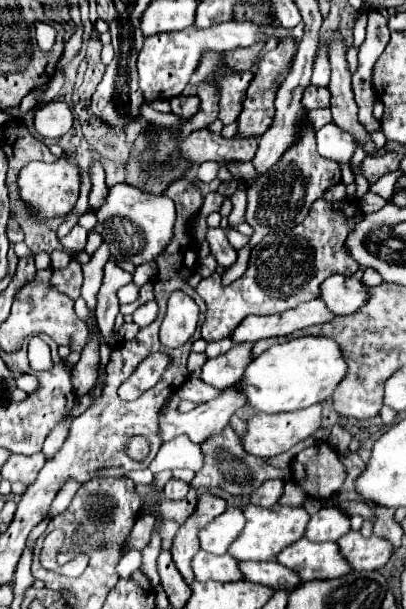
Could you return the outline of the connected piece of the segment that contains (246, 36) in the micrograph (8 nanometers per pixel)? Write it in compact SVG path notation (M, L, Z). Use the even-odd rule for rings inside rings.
M231 21L221 23L209 29L195 29L187 27L175 33L159 33L145 39L139 57L137 57L137 71L139 71L139 85L143 89L143 97L147 101L155 99L173 99L181 95L185 85L189 83L195 67L199 65L199 59L205 51L229 51L237 47L247 47L257 41L265 41L269 37L286 38L291 37L300 42L303 37L303 22L294 28L286 29L282 26L276 28L267 23L253 23L249 21Z

